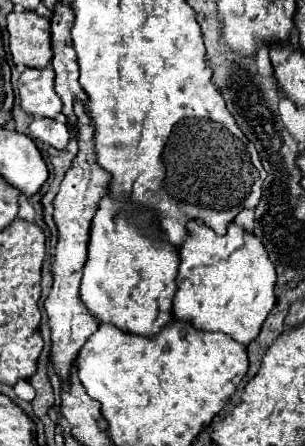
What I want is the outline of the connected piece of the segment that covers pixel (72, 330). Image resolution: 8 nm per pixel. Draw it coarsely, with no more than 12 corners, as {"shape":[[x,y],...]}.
{"shape":[[74,100],[78,154],[54,198],[54,286],[44,302],[60,378],[98,320],[80,302],[92,216],[110,176]]}

